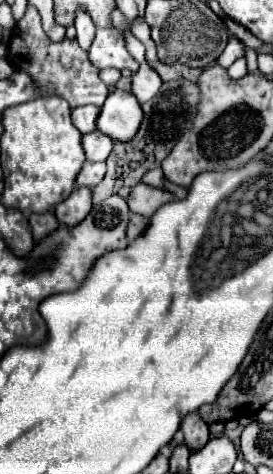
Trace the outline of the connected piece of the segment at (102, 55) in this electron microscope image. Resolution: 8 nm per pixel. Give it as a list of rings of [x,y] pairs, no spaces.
[[[100,28],[96,30],[96,38],[88,50],[90,62],[96,68],[108,68],[114,66],[118,70],[128,68],[132,72],[138,70],[138,62],[128,54],[124,46],[124,36],[116,28]]]

